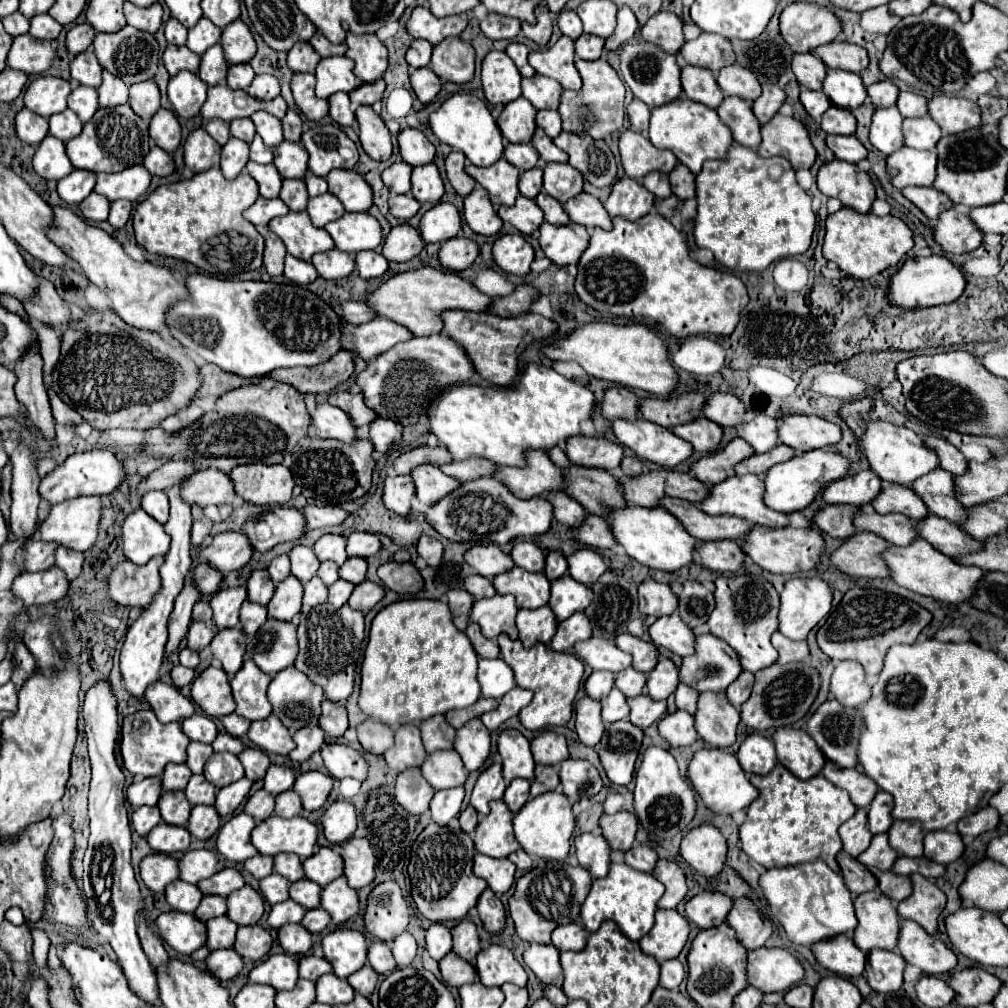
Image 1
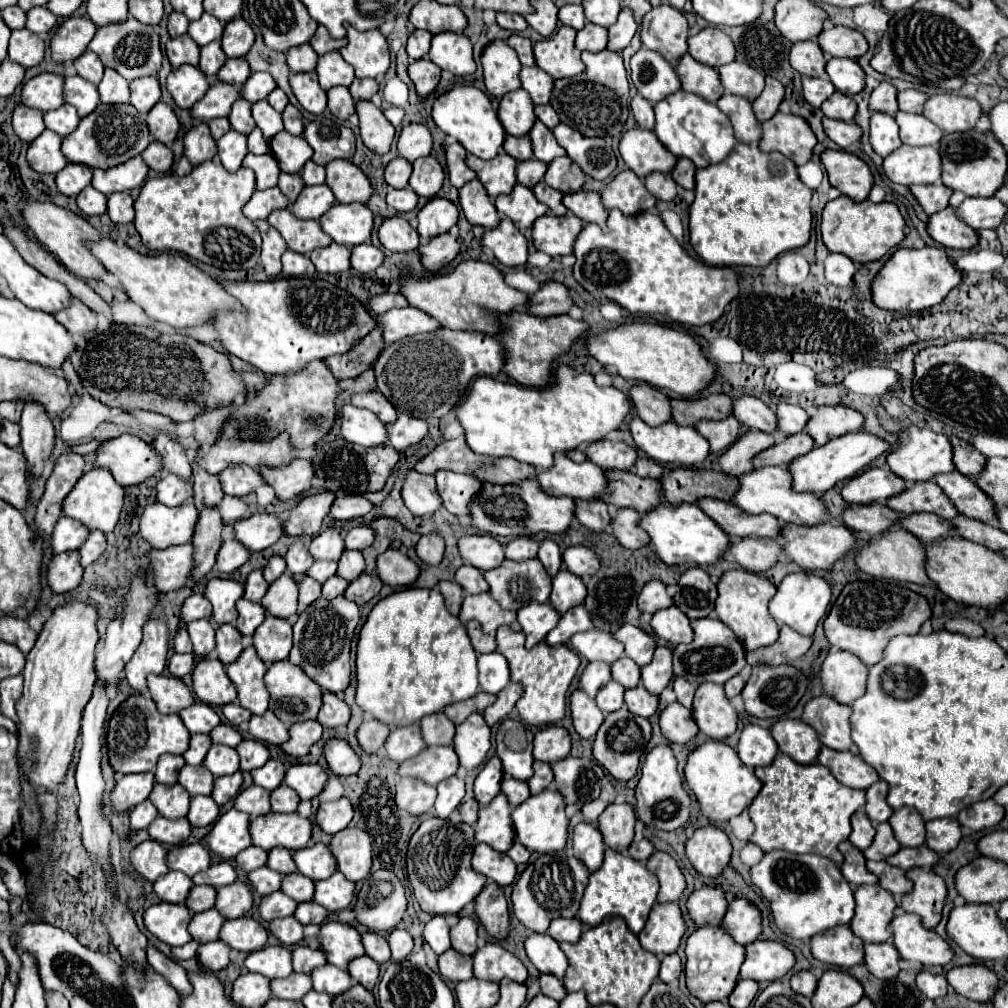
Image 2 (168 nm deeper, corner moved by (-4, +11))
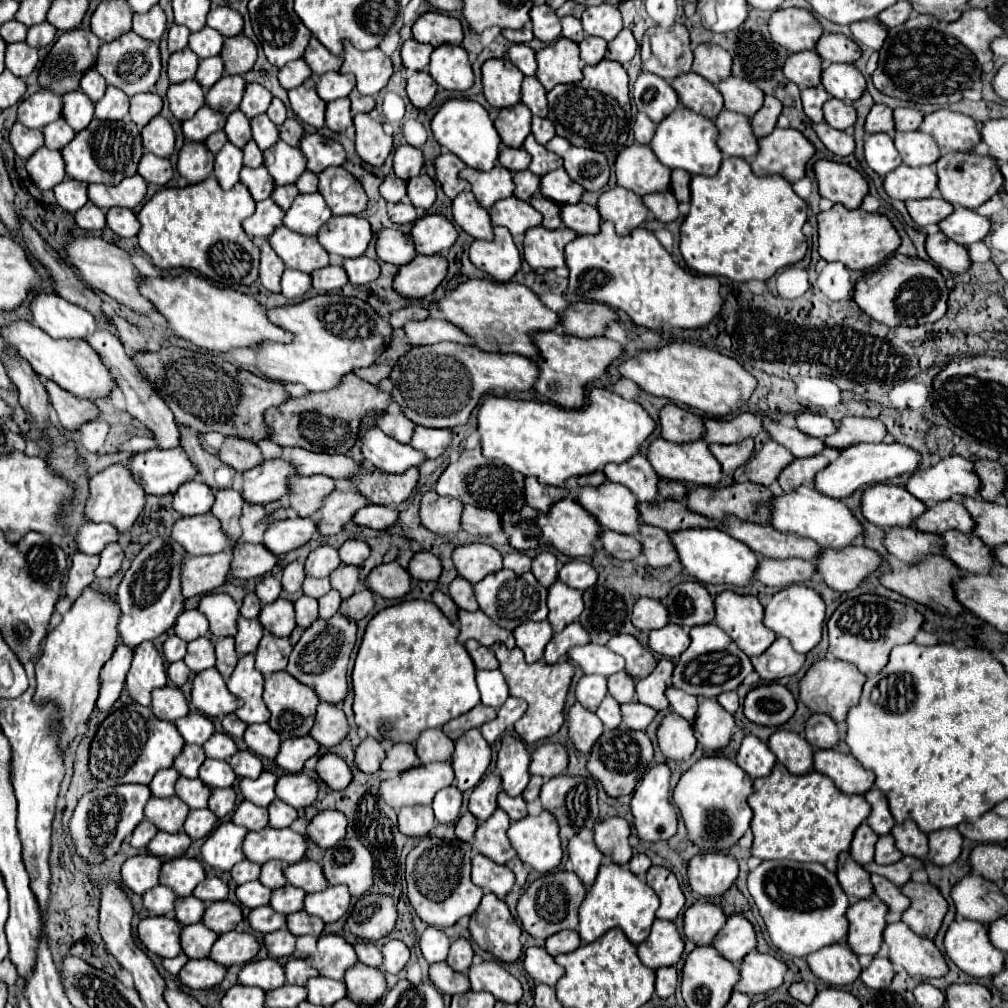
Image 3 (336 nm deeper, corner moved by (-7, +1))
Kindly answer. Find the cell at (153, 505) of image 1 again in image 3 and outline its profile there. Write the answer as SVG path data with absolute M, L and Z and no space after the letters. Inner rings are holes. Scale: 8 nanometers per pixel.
M198 479L184 483L174 493L174 509L180 515L202 515L208 513L212 505L214 505L214 491Z

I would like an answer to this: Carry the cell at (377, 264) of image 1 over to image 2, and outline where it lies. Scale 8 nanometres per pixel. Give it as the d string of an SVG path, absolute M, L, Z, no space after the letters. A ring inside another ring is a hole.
M363 243L351 249L351 267L359 273L369 273L377 269L385 259L385 253L373 243Z

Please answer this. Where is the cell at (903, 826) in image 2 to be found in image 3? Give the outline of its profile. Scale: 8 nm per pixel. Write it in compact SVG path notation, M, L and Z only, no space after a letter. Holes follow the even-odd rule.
M904 821L900 825L894 825L892 837L896 839L896 845L904 855L918 857L918 859L926 857L928 837L926 837L926 833L922 833L918 829L918 825L914 825L914 821Z

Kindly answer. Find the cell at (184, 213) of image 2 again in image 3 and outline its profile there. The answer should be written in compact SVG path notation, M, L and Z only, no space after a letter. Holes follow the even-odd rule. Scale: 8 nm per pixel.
M208 177L202 183L188 185L182 189L162 189L150 201L144 203L140 213L136 215L140 221L138 241L144 253L152 257L152 263L160 269L192 269L204 275L206 279L230 287L230 285L252 285L258 279L258 263L260 249L252 243L252 239L242 231L242 221L254 213L254 199L246 185L236 183L230 191L224 191L216 177Z

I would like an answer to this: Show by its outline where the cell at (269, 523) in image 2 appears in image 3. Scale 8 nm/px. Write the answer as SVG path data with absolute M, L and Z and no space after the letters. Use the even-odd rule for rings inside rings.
M302 517L284 519L266 529L264 545L276 555L284 555L292 549L306 545L316 531L318 527L314 519L302 519Z

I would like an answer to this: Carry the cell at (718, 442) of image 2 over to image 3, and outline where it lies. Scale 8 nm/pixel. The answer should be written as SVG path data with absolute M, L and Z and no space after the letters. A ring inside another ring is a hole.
M746 439L734 445L710 445L710 451L720 461L724 475L732 475L740 465L744 465L754 453L754 441Z

